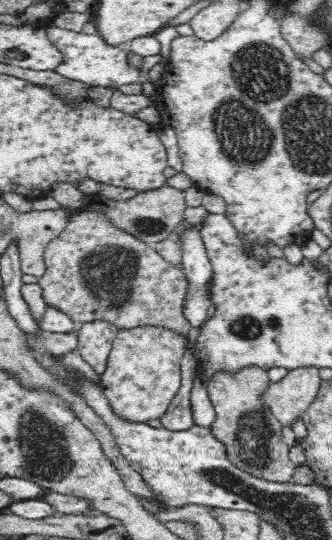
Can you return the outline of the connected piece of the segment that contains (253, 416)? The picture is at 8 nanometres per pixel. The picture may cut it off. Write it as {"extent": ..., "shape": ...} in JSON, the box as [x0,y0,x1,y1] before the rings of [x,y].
{"extent":[206,365,297,482],"shape":[[[247,365],[237,370],[218,370],[206,380],[208,397],[215,411],[210,428],[214,436],[226,444],[230,461],[258,478],[274,482],[292,481],[297,465],[290,459],[290,447],[281,440],[283,425],[259,398],[269,382],[266,369]]]}

